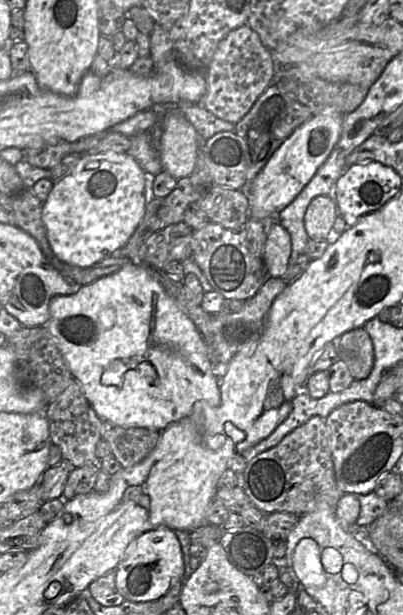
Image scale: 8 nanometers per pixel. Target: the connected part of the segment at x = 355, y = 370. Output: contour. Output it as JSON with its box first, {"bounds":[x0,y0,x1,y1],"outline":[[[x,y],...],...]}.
{"bounds":[337,328,374,380],"outline":[[[355,328],[337,338],[339,359],[343,360],[355,380],[367,378],[374,364],[372,340],[363,328]]]}

